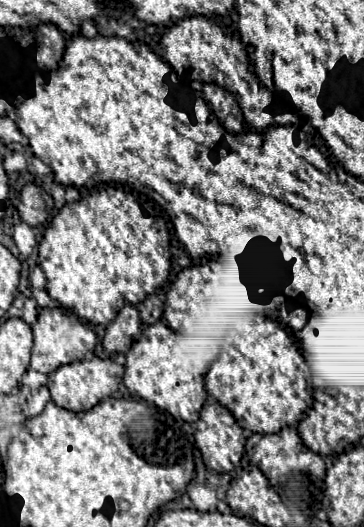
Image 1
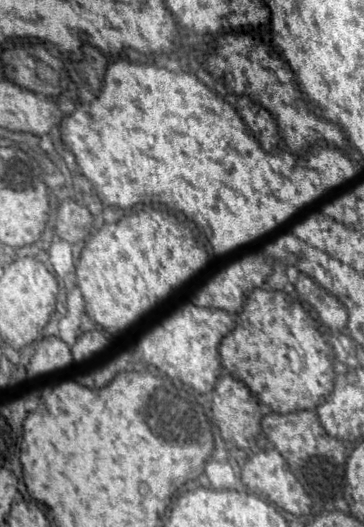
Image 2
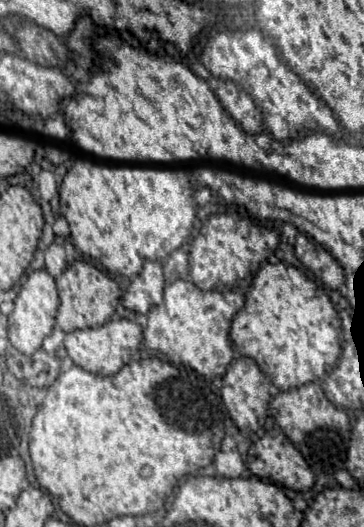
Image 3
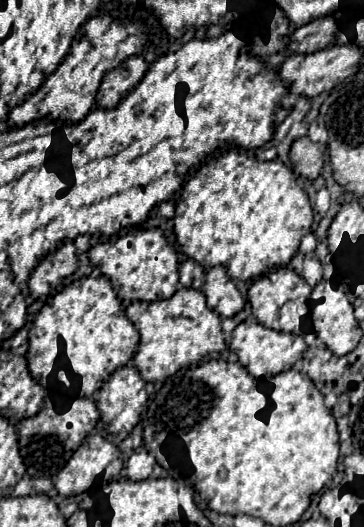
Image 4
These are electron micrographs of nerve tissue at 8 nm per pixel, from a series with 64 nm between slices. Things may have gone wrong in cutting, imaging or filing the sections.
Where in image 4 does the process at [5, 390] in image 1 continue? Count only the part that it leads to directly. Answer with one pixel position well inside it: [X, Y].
[332, 315]

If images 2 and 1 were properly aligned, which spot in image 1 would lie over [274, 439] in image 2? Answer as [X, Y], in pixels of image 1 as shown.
[259, 460]

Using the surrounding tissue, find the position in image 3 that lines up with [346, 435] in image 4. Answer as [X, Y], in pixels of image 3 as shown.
[25, 437]

